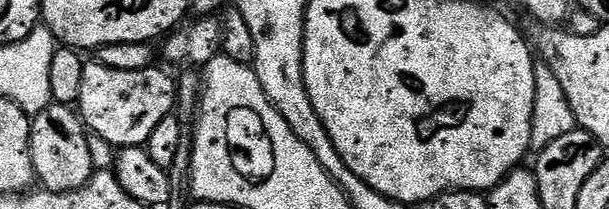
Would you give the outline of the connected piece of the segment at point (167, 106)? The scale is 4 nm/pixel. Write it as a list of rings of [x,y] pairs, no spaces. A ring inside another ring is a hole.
[[[91,59],[83,67],[77,112],[88,130],[107,140],[111,146],[119,149],[128,149],[134,145],[143,147],[149,135],[153,135],[153,130],[160,125],[161,119],[176,112],[176,88],[176,78],[162,73],[159,67],[117,71],[113,67],[105,67],[97,59]]]

